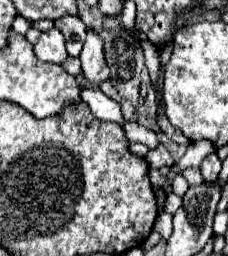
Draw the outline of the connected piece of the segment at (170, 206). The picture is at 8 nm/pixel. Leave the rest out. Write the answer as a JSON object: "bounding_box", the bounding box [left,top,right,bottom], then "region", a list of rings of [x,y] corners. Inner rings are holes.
{"bounding_box":[159,193,182,215],"region":[[[174,193],[167,194],[165,204],[162,208],[159,208],[159,211],[169,213],[174,215],[177,209],[182,204],[182,198],[178,197]]]}

